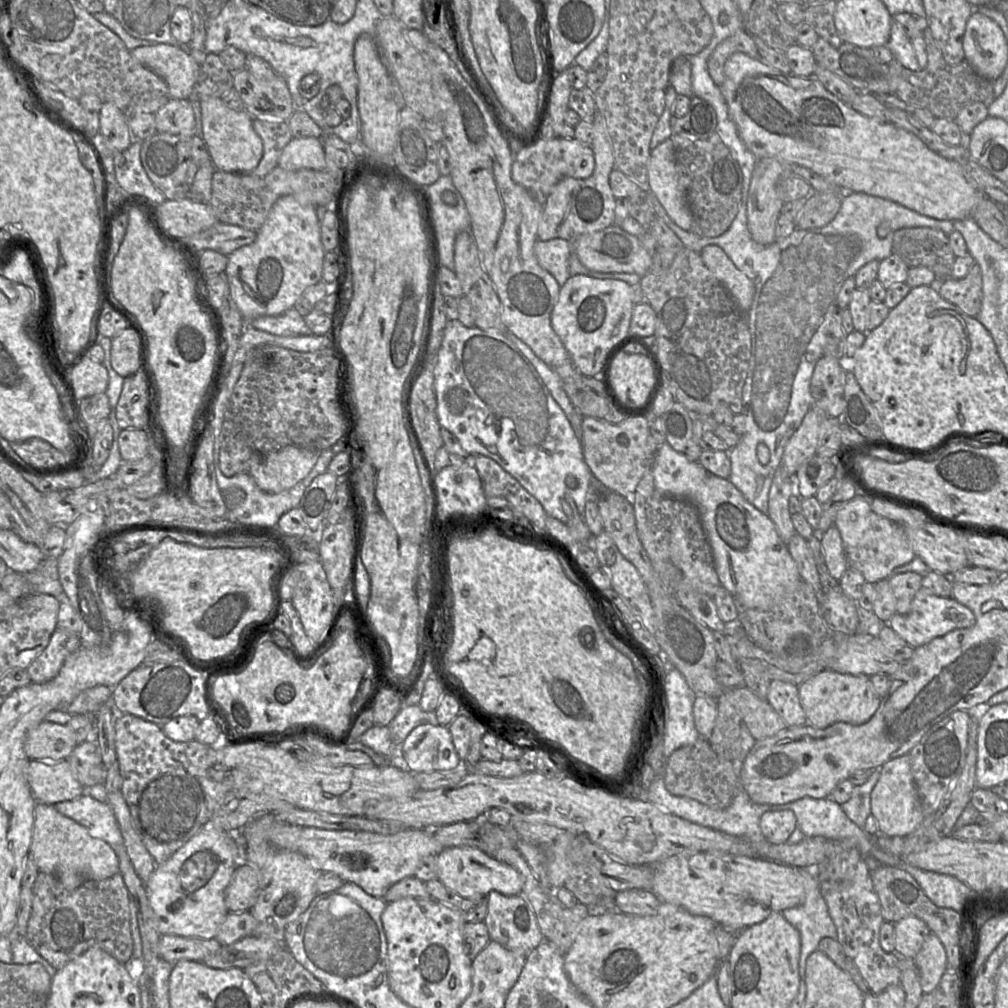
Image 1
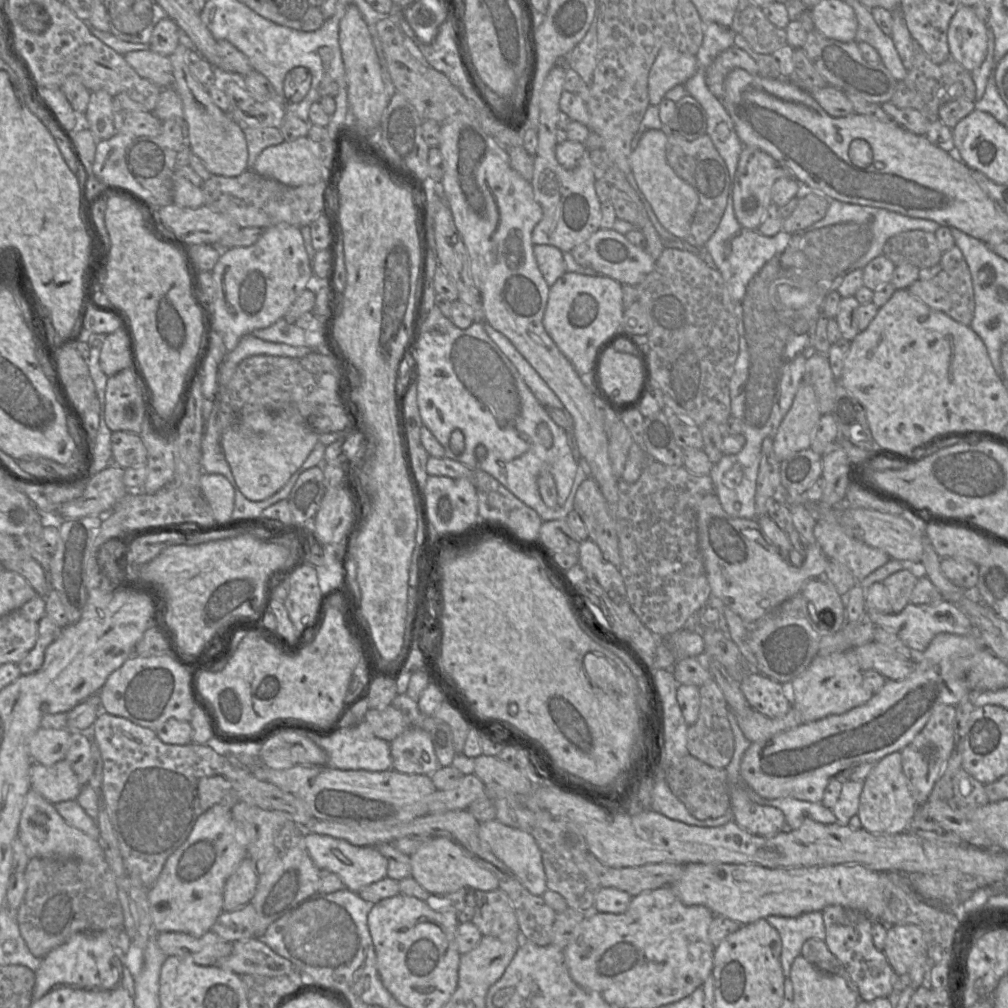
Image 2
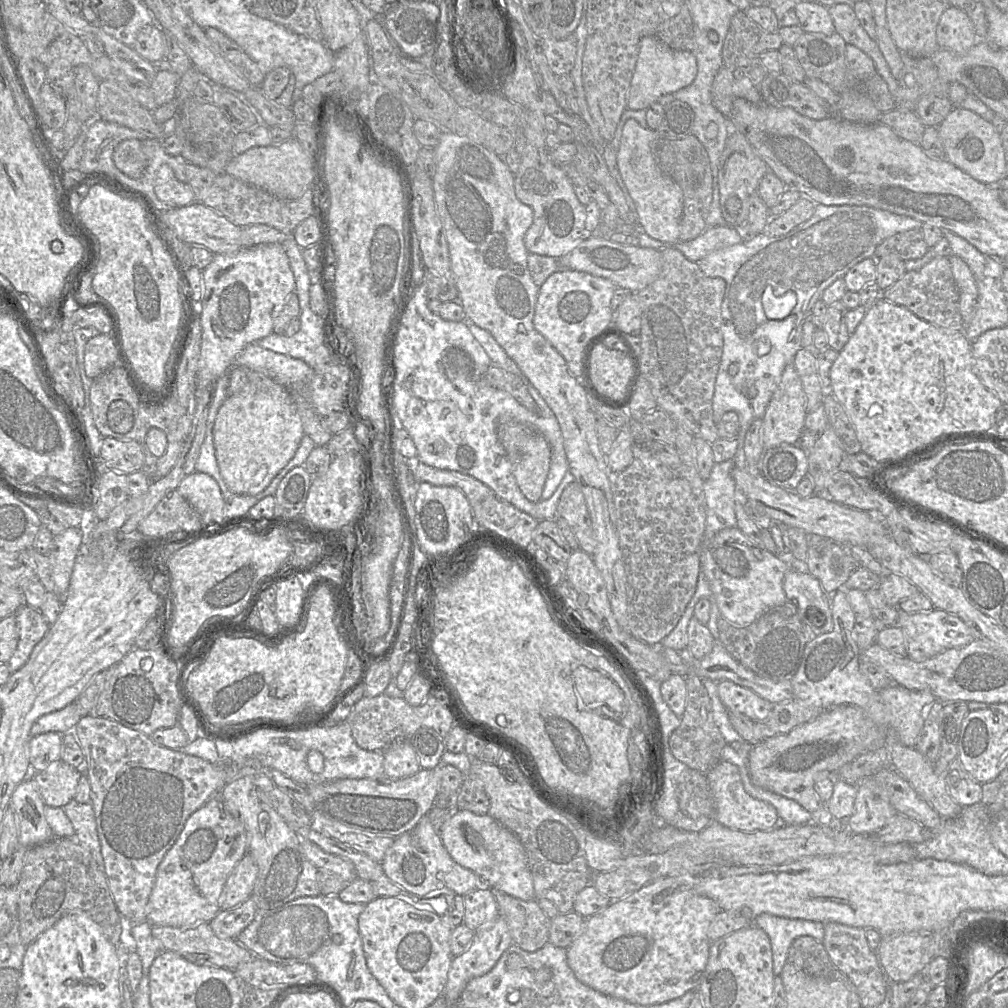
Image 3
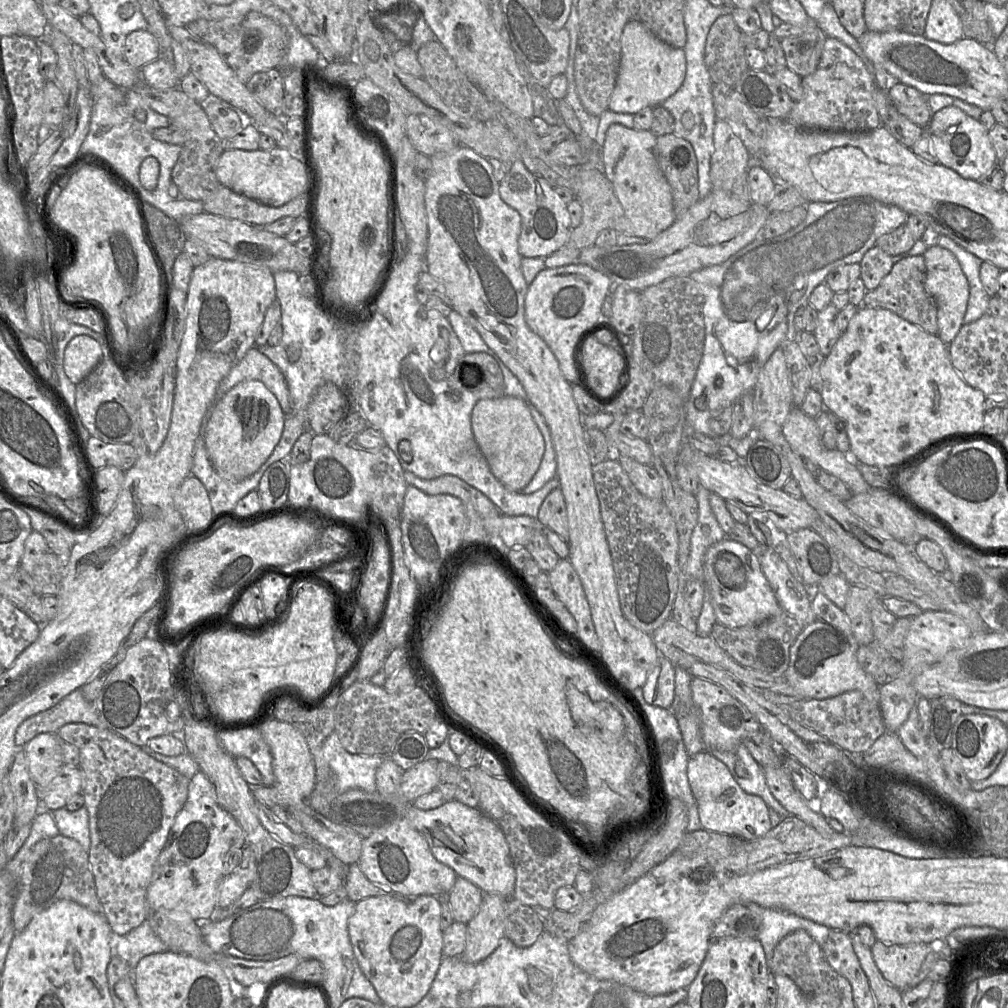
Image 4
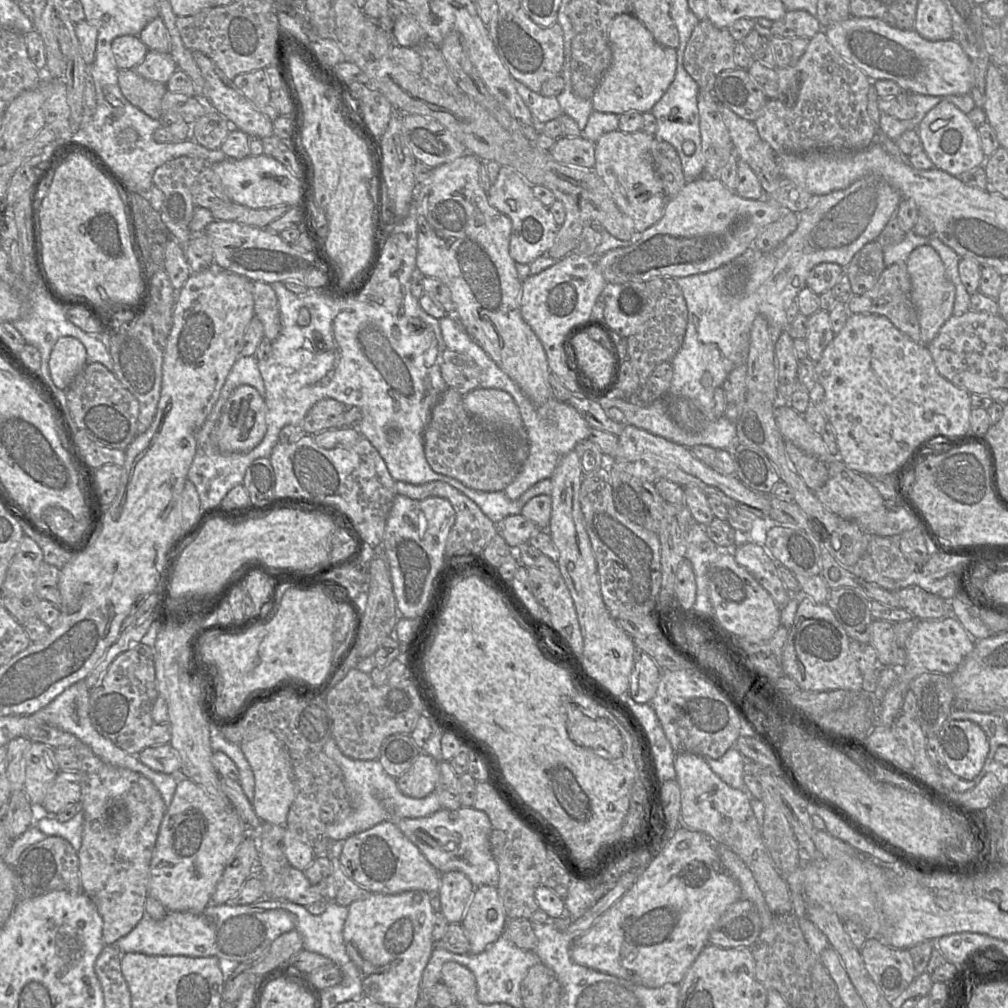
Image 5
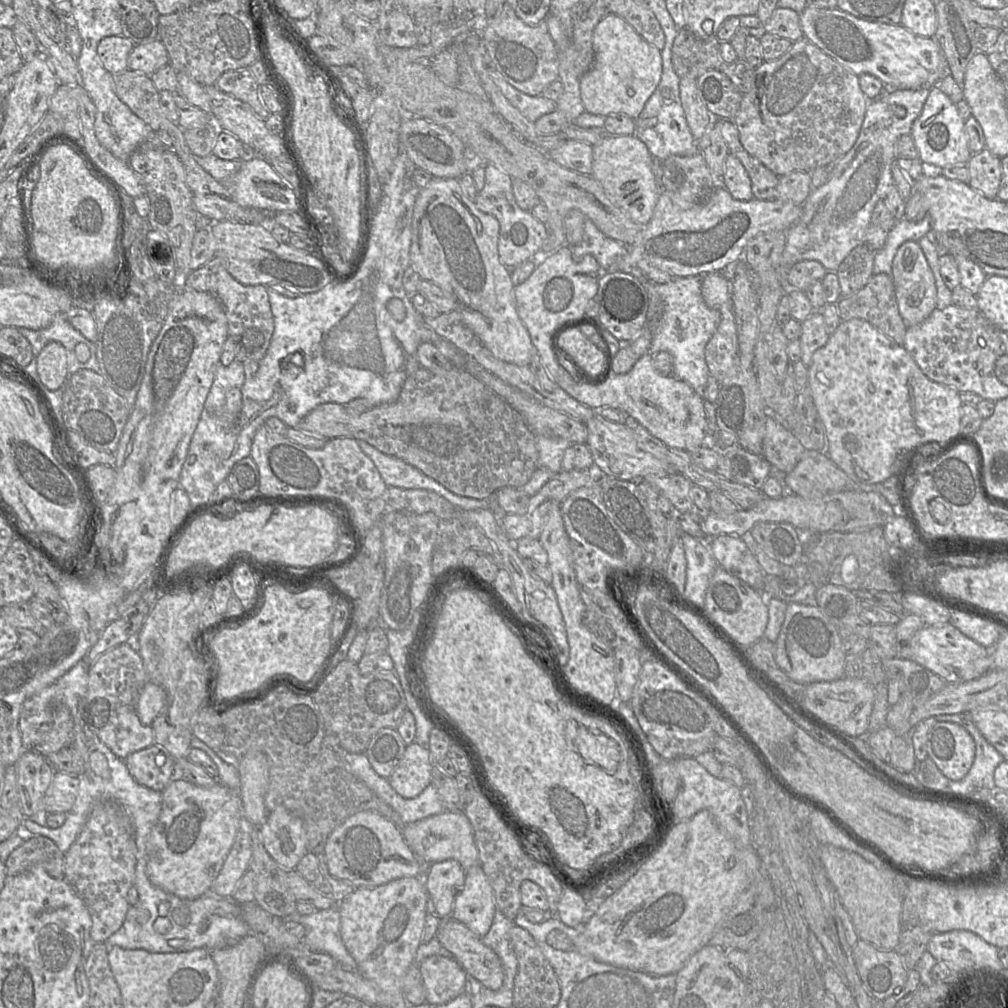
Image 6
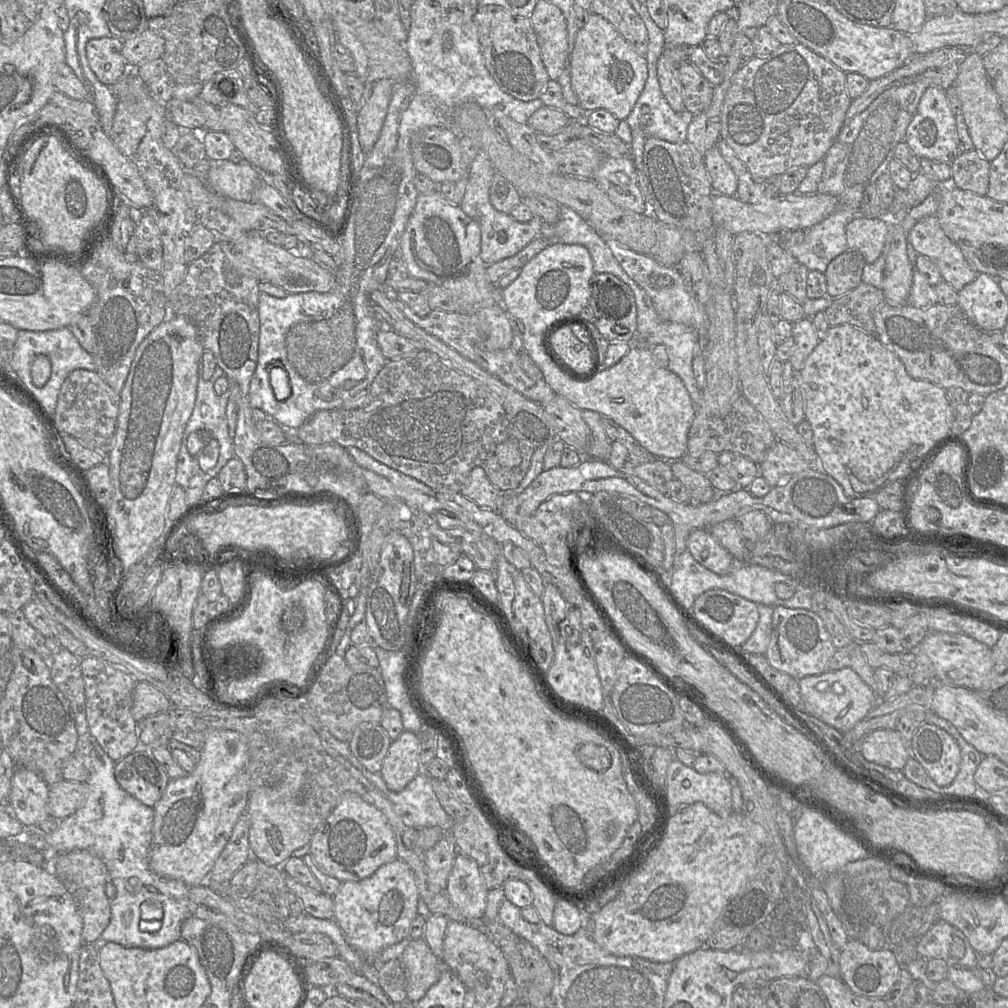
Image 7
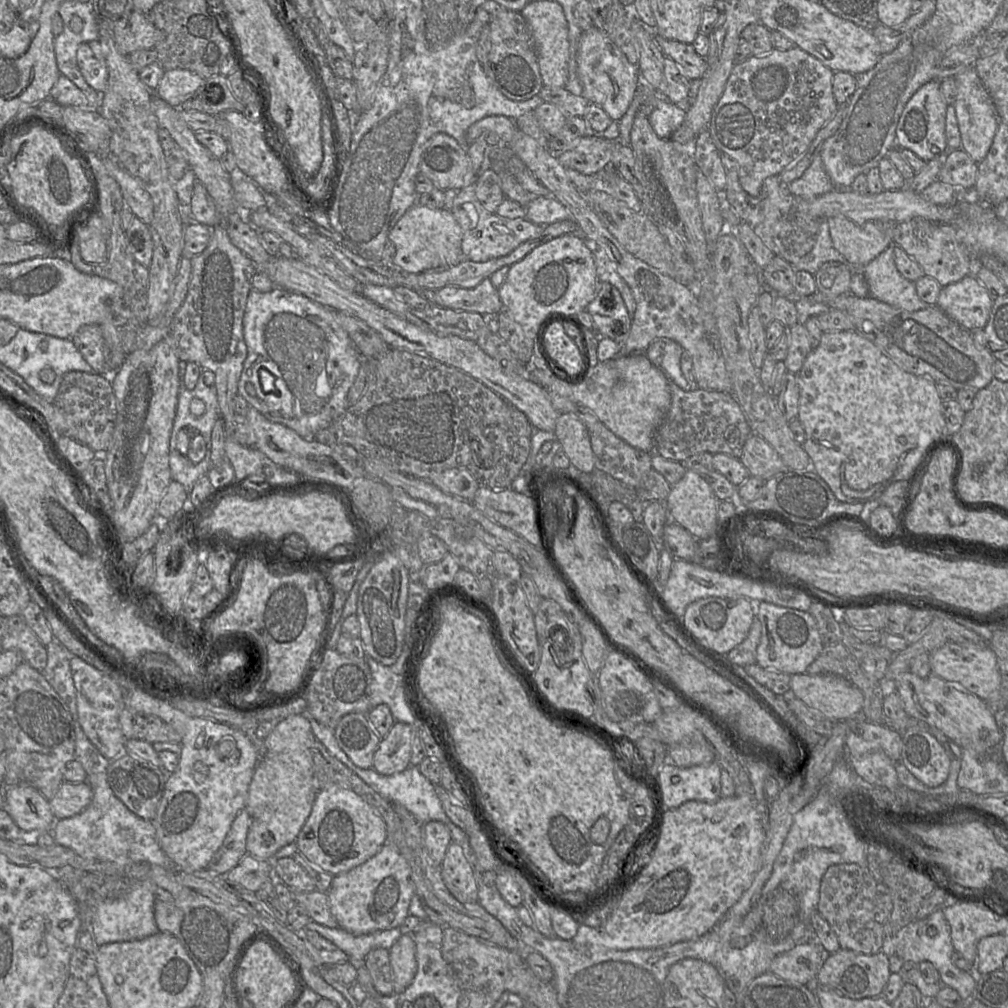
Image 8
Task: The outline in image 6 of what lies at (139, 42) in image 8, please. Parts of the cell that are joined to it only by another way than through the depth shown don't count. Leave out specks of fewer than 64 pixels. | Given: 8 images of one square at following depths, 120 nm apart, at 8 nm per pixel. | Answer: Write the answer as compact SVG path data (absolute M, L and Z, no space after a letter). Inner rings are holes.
M159 39L135 45L128 57L128 69L148 76L167 64L169 64L168 53Z

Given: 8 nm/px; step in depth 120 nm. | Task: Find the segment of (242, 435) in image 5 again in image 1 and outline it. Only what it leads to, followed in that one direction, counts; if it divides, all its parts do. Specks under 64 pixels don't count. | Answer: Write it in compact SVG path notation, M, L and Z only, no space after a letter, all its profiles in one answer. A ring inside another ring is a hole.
M287 446L263 458L249 475L265 493L279 494L303 480L313 469L320 452Z

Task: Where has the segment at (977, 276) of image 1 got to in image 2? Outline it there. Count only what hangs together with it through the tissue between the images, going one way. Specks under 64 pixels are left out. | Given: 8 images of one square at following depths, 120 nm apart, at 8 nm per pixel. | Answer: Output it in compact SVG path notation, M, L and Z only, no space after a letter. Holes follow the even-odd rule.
M964 260L951 269L942 269L929 280L916 280L907 290L931 309L970 326L975 298L972 276Z

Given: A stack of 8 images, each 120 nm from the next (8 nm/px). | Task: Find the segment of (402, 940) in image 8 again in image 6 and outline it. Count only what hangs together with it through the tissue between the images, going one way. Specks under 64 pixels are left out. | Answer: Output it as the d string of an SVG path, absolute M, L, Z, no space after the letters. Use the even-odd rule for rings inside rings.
M431 955L420 963L426 1003L445 1004L467 992L467 973L454 959Z

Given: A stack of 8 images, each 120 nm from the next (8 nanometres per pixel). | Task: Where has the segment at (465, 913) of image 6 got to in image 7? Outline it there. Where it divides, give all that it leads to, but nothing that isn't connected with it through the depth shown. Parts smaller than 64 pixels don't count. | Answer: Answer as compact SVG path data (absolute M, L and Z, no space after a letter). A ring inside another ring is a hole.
M458 853L444 891L467 921L483 920L488 890L475 860Z

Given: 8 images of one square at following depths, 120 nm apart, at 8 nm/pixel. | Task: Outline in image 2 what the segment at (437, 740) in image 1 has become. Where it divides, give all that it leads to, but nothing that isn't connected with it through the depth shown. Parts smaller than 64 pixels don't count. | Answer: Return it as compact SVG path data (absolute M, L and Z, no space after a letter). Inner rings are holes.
M409 728L390 743L392 769L405 774L431 775L441 766L429 733Z

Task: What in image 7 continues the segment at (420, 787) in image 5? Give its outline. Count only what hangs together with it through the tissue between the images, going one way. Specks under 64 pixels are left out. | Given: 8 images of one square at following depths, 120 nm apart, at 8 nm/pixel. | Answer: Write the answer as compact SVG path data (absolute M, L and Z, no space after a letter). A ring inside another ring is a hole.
M404 730L392 741L379 773L391 791L402 791L423 769L419 751L416 733Z

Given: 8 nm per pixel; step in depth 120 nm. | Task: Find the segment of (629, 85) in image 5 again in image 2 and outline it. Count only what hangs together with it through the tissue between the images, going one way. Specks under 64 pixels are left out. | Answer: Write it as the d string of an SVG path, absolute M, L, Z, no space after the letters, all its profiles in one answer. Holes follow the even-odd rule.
M663 46L648 75L649 103L657 106L674 86L685 84L697 70L697 58L673 46Z

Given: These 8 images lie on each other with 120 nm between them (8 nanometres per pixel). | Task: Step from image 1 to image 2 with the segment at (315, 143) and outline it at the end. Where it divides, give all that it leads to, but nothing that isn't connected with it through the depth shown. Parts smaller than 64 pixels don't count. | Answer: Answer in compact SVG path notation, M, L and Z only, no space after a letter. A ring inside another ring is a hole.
M307 136L264 149L257 157L252 170L285 185L298 187L324 181L327 169L319 158L319 148Z

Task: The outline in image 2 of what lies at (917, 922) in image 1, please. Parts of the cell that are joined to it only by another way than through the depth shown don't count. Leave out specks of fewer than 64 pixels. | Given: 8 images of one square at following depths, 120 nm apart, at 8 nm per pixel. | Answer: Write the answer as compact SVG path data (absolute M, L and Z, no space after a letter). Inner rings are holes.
M913 924L887 927L882 952L897 976L907 974L915 961L926 955L925 934Z

